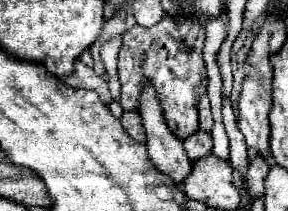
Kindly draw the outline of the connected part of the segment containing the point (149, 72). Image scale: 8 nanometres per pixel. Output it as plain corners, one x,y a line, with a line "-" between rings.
163,16
163,20
151,28
133,26
123,34
123,46
119,50
119,82
121,82
121,106
127,112
129,104
137,100
137,82
151,82
157,90
163,118
169,130
185,140
187,136
199,130
199,114
197,104
199,98
207,90
207,72
203,62
203,40
205,28
203,24
179,24
171,20
171,16

